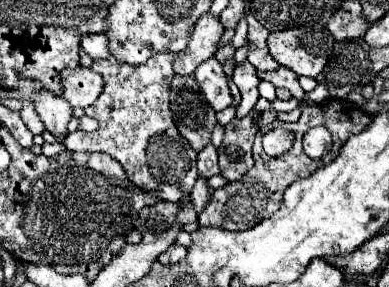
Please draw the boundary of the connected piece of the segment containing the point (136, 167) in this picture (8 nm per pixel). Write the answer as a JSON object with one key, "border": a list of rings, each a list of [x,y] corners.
{"border":[[[157,53],[151,61],[137,67],[121,63],[113,55],[95,59],[93,69],[103,75],[105,91],[95,105],[85,109],[85,115],[95,117],[99,129],[93,133],[75,131],[65,139],[65,145],[71,151],[103,151],[117,159],[129,181],[163,201],[179,201],[187,197],[197,181],[197,153],[179,135],[169,109],[169,87],[175,75],[173,59],[175,53]]]}

